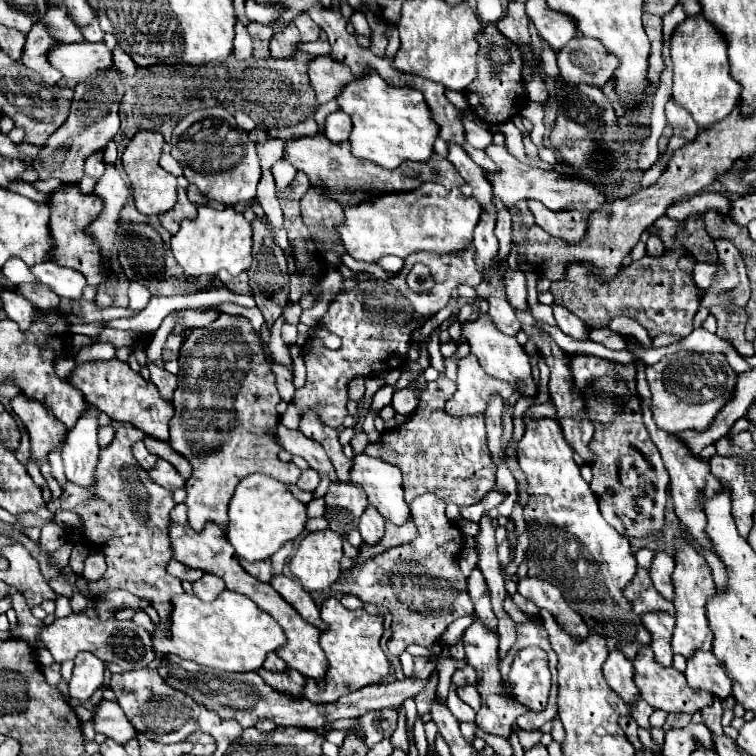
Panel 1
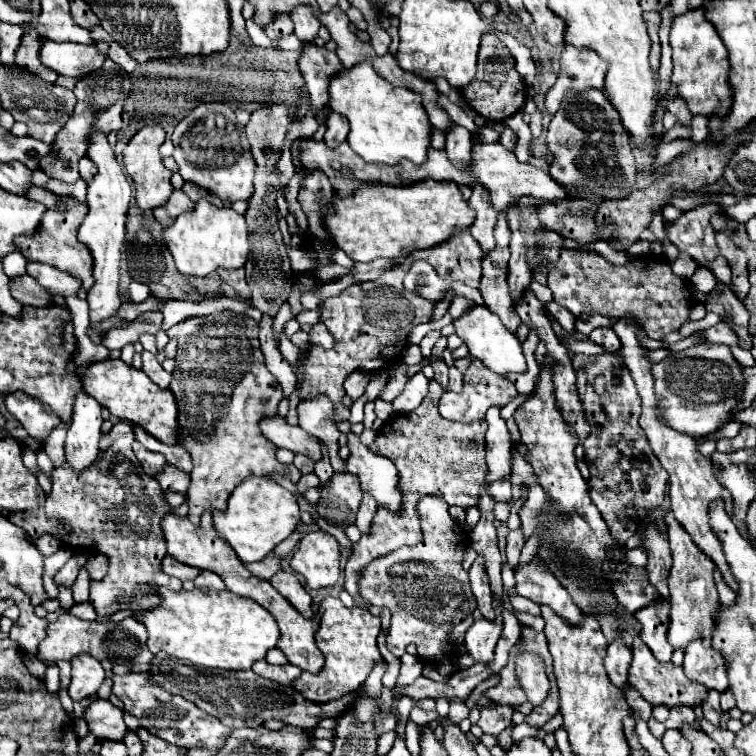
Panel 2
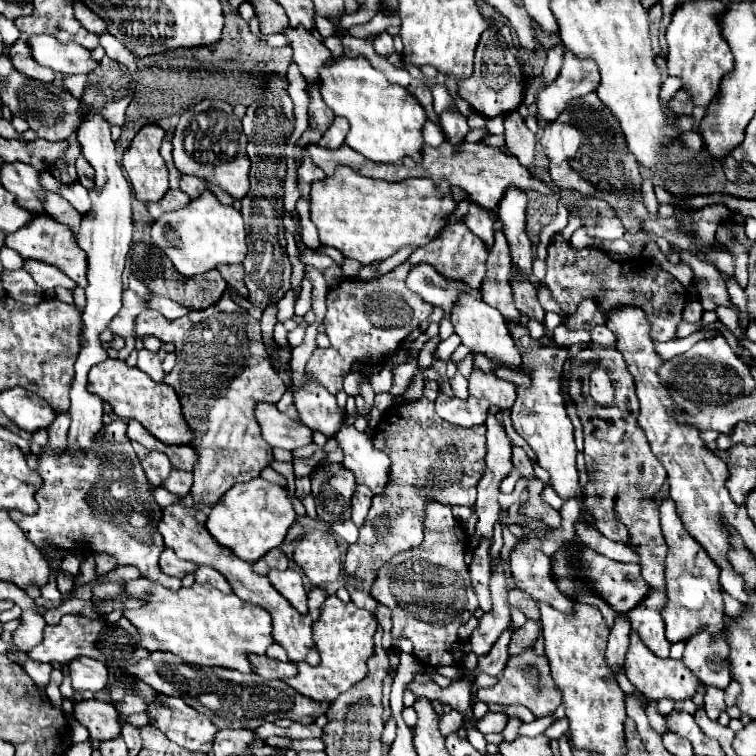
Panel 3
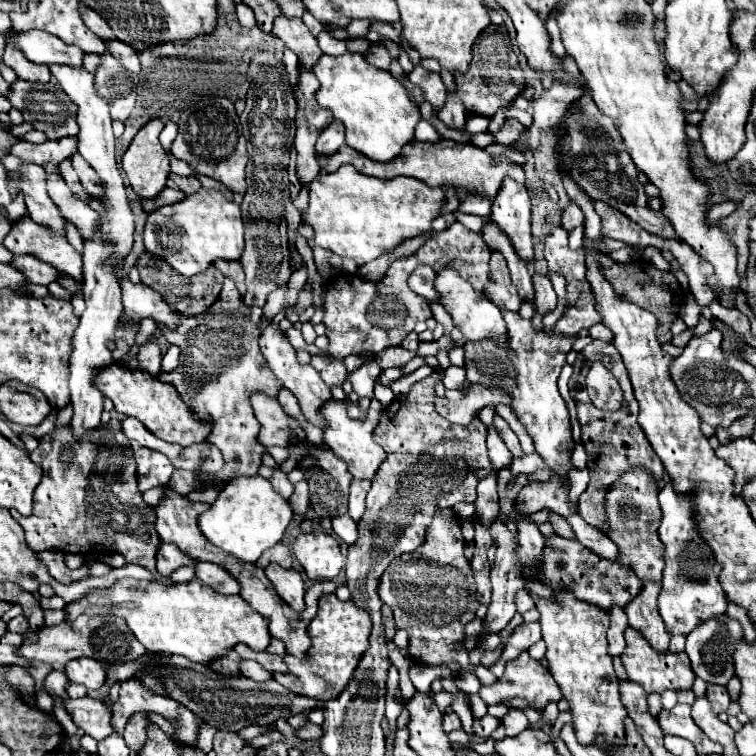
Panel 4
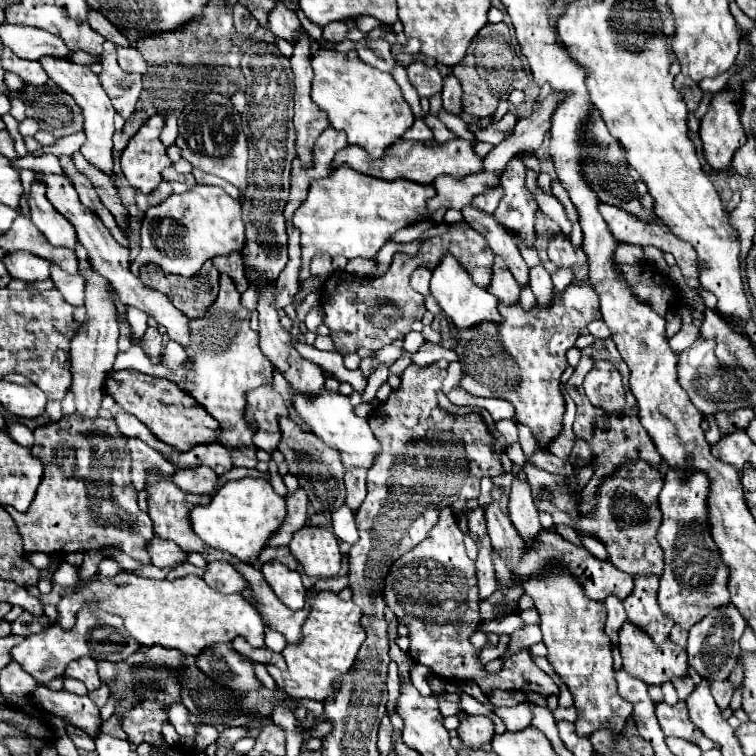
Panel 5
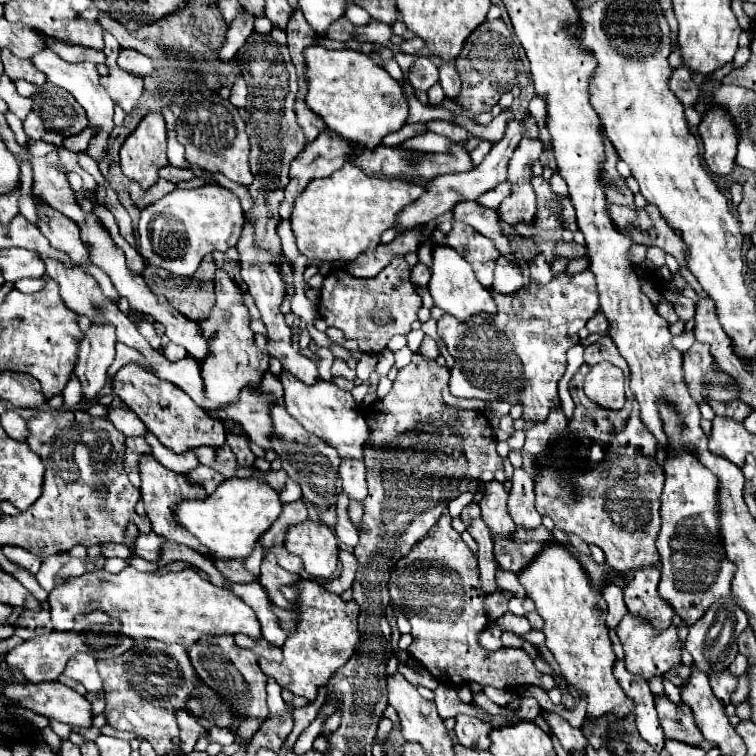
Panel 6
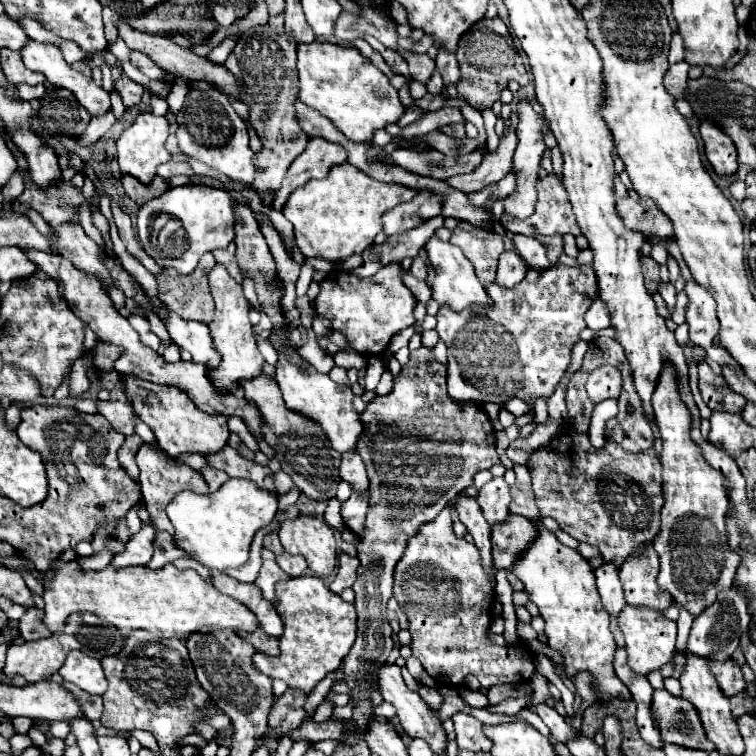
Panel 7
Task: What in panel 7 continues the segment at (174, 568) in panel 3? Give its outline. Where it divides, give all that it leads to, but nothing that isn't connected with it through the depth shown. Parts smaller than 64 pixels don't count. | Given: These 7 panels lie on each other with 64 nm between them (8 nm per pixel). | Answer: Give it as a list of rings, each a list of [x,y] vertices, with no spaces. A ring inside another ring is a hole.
[[[142,524],[140,532],[130,538],[124,552],[112,558],[114,566],[132,566],[146,564],[152,558],[152,540],[156,536],[156,528],[150,524]]]

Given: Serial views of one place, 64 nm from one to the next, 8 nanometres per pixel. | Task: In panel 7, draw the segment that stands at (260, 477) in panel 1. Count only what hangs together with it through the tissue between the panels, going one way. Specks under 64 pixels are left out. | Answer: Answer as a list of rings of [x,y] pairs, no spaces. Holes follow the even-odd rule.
[[[228,478],[228,482],[214,494],[196,494],[190,490],[180,492],[168,504],[166,512],[174,526],[176,548],[208,568],[226,572],[228,568],[238,568],[248,560],[254,532],[272,522],[278,512],[278,502],[252,480]]]

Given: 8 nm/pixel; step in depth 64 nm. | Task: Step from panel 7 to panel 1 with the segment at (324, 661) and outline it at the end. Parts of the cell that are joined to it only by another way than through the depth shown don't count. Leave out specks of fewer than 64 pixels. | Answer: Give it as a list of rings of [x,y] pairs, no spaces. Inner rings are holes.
[[[326,598],[322,602],[320,616],[328,624],[328,630],[320,634],[320,646],[326,652],[330,666],[324,676],[324,682],[304,680],[304,698],[312,700],[314,704],[336,702],[340,696],[346,696],[362,686],[380,684],[390,668],[388,658],[380,648],[380,638],[384,632],[382,628],[384,616],[382,614],[372,616],[364,608],[348,610],[336,598]]]

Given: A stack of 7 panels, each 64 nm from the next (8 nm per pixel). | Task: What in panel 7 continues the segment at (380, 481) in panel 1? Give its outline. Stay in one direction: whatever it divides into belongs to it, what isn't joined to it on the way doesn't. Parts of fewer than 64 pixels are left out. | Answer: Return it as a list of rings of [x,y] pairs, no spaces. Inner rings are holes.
[[[284,316],[284,326],[280,330],[272,330],[270,334],[270,342],[278,354],[278,364],[276,364],[276,382],[284,394],[284,402],[288,404],[290,410],[296,410],[316,422],[320,422],[320,426],[324,428],[324,434],[328,436],[332,448],[336,448],[338,452],[350,452],[356,450],[356,442],[358,436],[362,434],[364,426],[360,422],[360,416],[356,414],[354,406],[352,406],[352,390],[350,386],[340,386],[334,380],[330,380],[328,374],[320,374],[310,362],[304,360],[304,364],[296,364],[290,362],[292,356],[300,356],[300,346],[296,346],[290,340],[292,334],[292,322]]]

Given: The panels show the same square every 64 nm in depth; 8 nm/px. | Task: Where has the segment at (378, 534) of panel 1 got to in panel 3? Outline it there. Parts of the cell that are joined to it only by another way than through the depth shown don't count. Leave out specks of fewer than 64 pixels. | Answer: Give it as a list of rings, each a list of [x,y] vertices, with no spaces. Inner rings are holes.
[[[358,484],[352,496],[352,520],[356,526],[360,526],[366,518],[366,512],[370,508],[370,500],[372,500],[372,490],[364,484]]]

